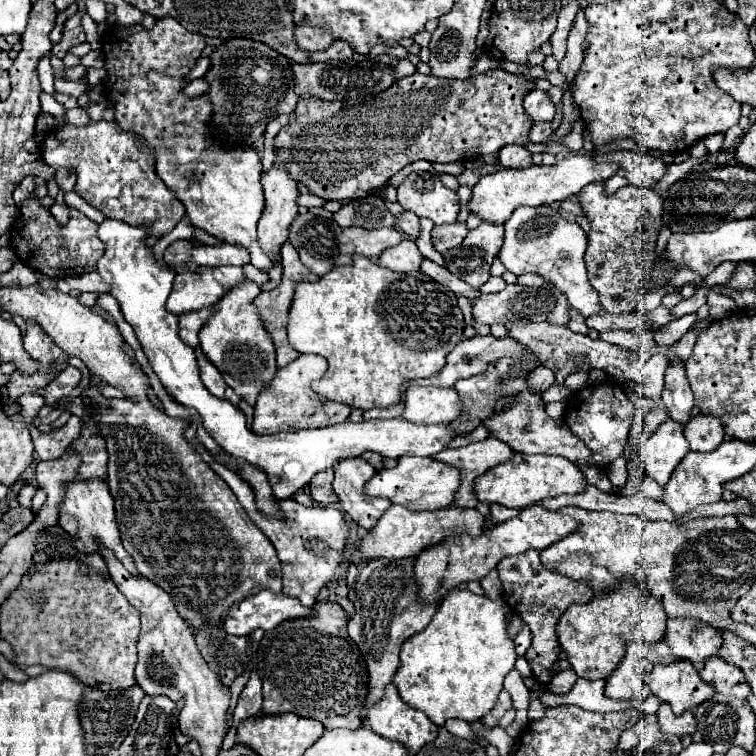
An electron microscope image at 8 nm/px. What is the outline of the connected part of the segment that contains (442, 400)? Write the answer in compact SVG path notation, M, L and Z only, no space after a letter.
M412 386L406 392L404 420L414 424L448 424L460 414L460 396L454 388Z

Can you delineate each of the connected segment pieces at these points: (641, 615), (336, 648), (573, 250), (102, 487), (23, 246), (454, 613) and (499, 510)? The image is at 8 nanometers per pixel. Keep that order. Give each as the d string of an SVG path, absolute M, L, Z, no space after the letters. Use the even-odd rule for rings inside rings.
M634 580L622 584L616 592L608 596L594 596L588 604L570 606L556 628L558 642L570 668L586 680L606 680L610 672L620 664L626 654L628 642L660 642L666 632L666 612L652 594L646 592L644 584L636 584Z
M316 602L314 616L284 620L258 644L256 672L262 680L262 712L294 712L316 718L326 730L360 728L360 710L368 692L366 664L346 632L346 612L334 602Z
M520 206L504 224L504 228L506 236L498 258L508 272L516 276L528 272L540 274L546 280L550 280L558 290L562 290L568 296L568 302L582 316L604 314L598 302L598 294L594 292L594 288L586 278L586 266L584 266L586 232L576 222L566 222L552 206L538 206L538 208Z
M76 478L72 484L66 488L66 498L60 506L60 526L70 538L74 538L74 548L80 550L82 554L86 552L98 552L100 554L100 544L104 548L110 548L114 556L128 568L132 576L140 576L140 572L134 566L134 560L130 560L130 554L124 550L118 526L116 526L116 516L114 516L114 500L110 496L108 484L104 480L80 480Z
M28 198L20 206L18 224L10 230L10 246L16 252L18 260L30 266L34 272L40 272L48 278L62 276L80 276L88 272L96 272L96 260L102 258L102 242L98 240L98 224L88 220L82 212L70 208L68 224L60 226L48 208L42 206L40 198Z
M454 588L440 602L434 620L426 626L426 630L412 636L402 646L400 668L394 674L392 682L398 688L402 700L406 700L410 708L426 712L426 716L436 726L444 726L448 718L460 718L472 724L494 708L496 698L502 692L504 676L514 668L516 658L514 640L510 640L506 630L506 604L490 600L488 596L476 596L470 590Z
M490 504L490 522L498 524L498 522L506 522L508 518L514 518L518 514L518 510L500 506L500 504Z

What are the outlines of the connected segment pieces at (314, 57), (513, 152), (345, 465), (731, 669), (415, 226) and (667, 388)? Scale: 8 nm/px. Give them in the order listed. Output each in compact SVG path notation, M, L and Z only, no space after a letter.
M336 40L330 48L322 50L322 52L310 52L310 60L312 62L328 62L328 60L348 60L352 58L354 52L350 48L350 44Z
M516 144L504 146L498 154L498 160L506 168L530 168L530 166L534 166L532 154L526 148L516 146Z
M360 456L334 464L334 492L338 494L340 506L364 530L372 530L380 520L380 514L390 506L390 500L364 494L364 484L372 478L372 472L376 470Z
M718 656L706 662L700 672L700 678L706 680L706 684L712 684L714 690L724 696L736 696L746 700L752 694L750 686L743 685L745 676L740 672L740 668L722 662Z
M404 212L402 216L396 218L396 226L408 234L408 238L416 240L420 236L420 222L418 222L418 216L414 212Z
M674 358L666 372L664 372L664 392L662 392L662 400L670 410L670 418L678 420L682 424L686 424L690 420L690 410L692 410L692 390L688 386L686 380L686 370L684 370L684 362L680 358Z

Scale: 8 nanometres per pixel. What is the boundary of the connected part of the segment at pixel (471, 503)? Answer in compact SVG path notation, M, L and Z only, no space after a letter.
M488 436L486 440L480 440L480 442L472 442L464 448L456 448L456 450L446 448L438 452L434 460L454 464L462 472L462 484L458 486L458 496L454 496L452 506L474 508L478 504L472 492L474 478L484 474L488 468L502 464L504 460L510 460L512 454L514 454L512 448L494 436Z

